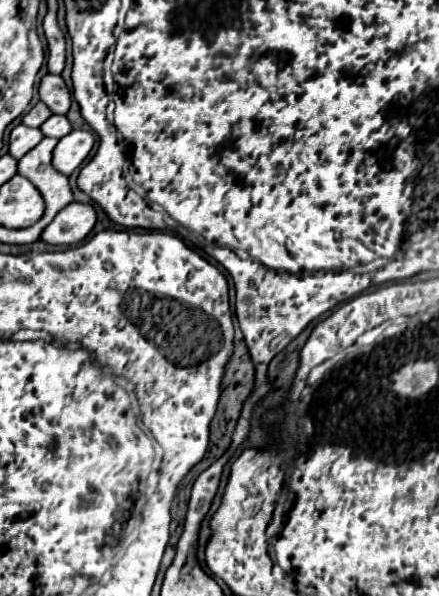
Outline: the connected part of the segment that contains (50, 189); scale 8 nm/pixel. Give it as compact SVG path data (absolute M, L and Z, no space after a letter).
M43 138L33 150L27 152L27 156L23 156L17 162L17 174L27 178L41 192L41 196L45 200L45 212L37 220L39 230L43 230L43 226L47 226L47 222L51 222L51 218L63 206L73 202L67 176L59 174L51 166L51 152L53 152L55 144L57 144L55 138Z

